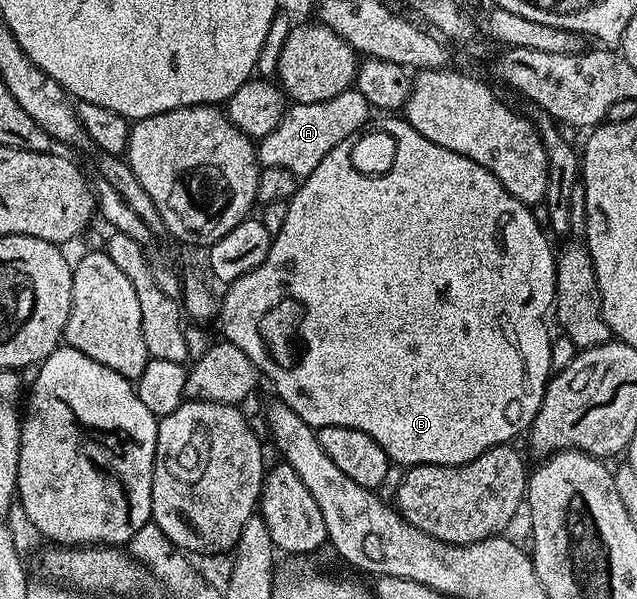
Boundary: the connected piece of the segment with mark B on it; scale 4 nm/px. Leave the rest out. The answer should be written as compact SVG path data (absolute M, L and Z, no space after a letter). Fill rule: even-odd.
M388 115L385 117L388 118L381 125L374 126L375 124L373 124L371 126L371 129L373 128L372 137L376 140L376 145L382 152L392 153L392 162L388 166L378 166L376 173L368 173L371 171L372 165L364 160L372 153L371 139L364 137L365 135L342 139L342 143L338 143L338 147L334 147L334 151L330 151L326 155L326 159L322 159L322 163L318 163L318 167L314 167L314 171L299 182L296 194L288 202L286 223L282 223L282 231L278 231L273 236L272 246L266 255L266 259L262 263L258 263L258 267L254 267L254 271L242 275L242 279L231 282L225 288L228 290L225 291L224 297L222 293L222 300L218 305L218 322L220 321L221 327L224 328L223 340L232 341L234 347L242 347L242 351L246 351L248 358L256 364L257 370L263 376L264 373L268 376L269 383L276 388L275 396L279 400L285 401L290 407L290 411L294 411L294 415L302 415L304 422L311 425L313 429L318 430L327 425L337 425L338 427L350 427L362 431L366 435L370 435L370 439L374 439L374 443L378 443L378 447L382 447L382 451L386 451L389 462L400 467L461 465L467 461L473 461L474 458L485 453L493 445L509 444L513 440L511 437L518 436L523 429L525 432L531 426L536 413L540 409L540 404L544 398L544 389L548 386L548 378L553 376L554 373L550 363L553 338L548 337L548 325L544 320L550 317L556 300L556 253L554 248L552 249L551 243L548 242L549 234L535 223L531 208L522 204L514 195L510 195L510 191L506 191L506 187L502 187L500 180L490 171L486 171L486 167L482 167L478 163L474 163L474 159L466 159L446 147L438 147L438 143L430 143L430 139L418 135L418 131L414 131L414 127L409 125L407 120L400 118L399 121L396 118L399 116ZM356 145L360 148L356 153L356 157L360 162L352 161L352 152L355 151Z

